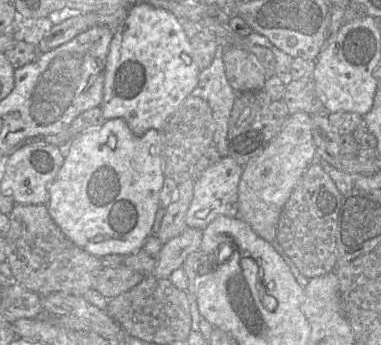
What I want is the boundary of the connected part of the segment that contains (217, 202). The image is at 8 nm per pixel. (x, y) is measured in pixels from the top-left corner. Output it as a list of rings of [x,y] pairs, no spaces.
[[[222,157],[218,162],[206,168],[194,181],[193,197],[186,212],[186,225],[203,230],[216,217],[238,217],[238,186],[243,173],[243,166],[232,157]]]

